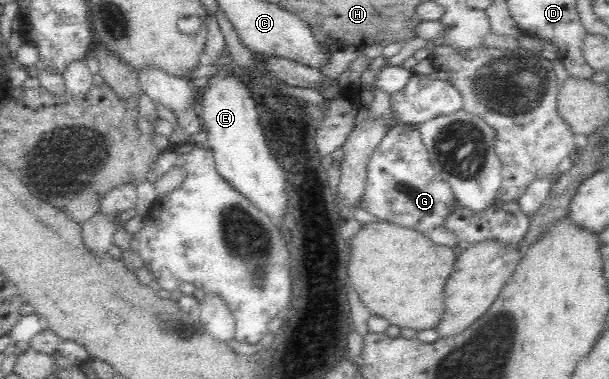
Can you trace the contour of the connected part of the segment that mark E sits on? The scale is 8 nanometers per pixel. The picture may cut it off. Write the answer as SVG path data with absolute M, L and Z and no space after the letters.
M224 45L219 52L219 55L210 62L213 65L214 74L206 79L202 86L202 98L198 99L198 111L201 117L202 130L207 133L209 148L213 152L216 169L222 177L230 181L230 185L236 187L236 190L256 203L266 215L270 215L274 219L274 223L279 226L279 218L286 206L286 194L284 194L284 174L278 168L276 160L270 156L268 146L264 142L264 134L260 130L260 120L258 120L258 110L256 110L255 97L252 94L252 89L248 86L248 82L244 80L245 76L238 74L240 68L236 64L236 60L232 58L230 48Z

